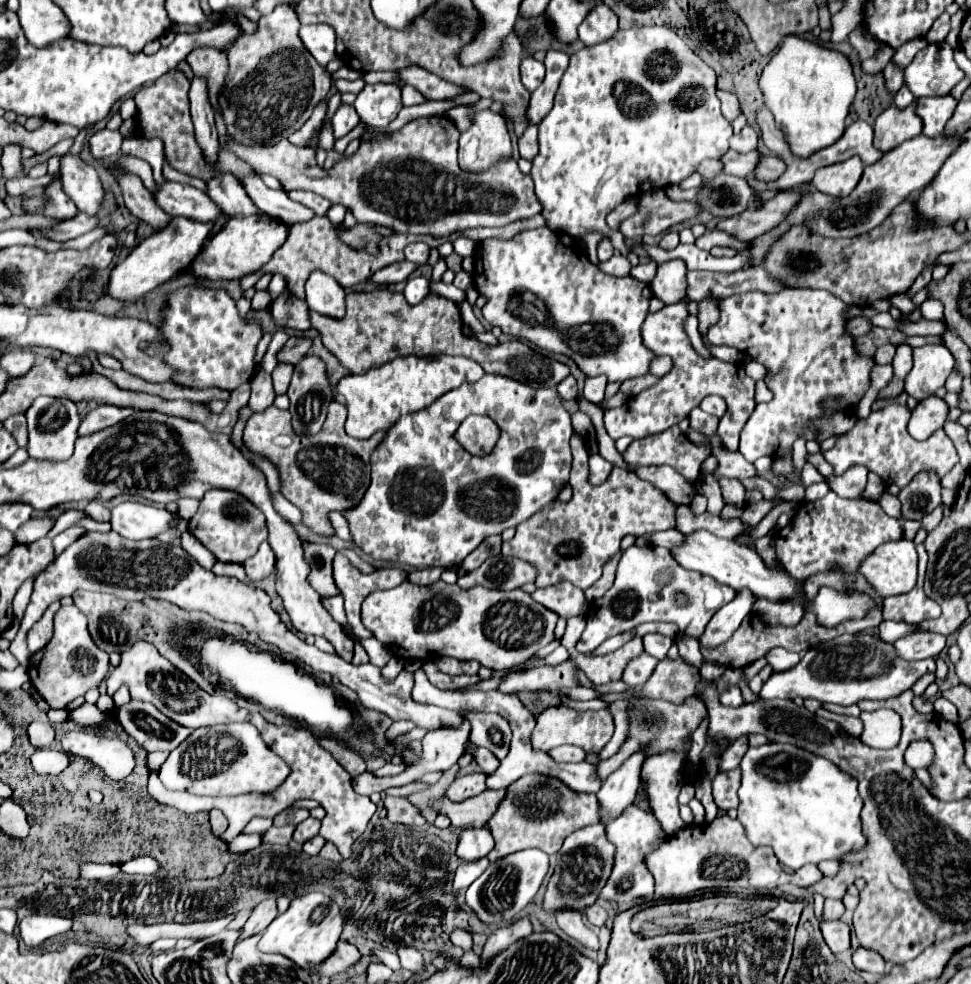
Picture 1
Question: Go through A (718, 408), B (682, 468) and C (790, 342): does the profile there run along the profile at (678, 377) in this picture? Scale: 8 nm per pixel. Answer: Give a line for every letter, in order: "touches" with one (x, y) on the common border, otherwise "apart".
A: touches (717, 395)
B: touches (655, 433)
C: touches (744, 425)

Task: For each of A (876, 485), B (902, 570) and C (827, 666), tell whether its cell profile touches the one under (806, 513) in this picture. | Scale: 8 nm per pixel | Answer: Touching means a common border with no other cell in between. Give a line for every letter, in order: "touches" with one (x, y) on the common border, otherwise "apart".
A: touches (869, 499)
B: touches (875, 549)
C: apart

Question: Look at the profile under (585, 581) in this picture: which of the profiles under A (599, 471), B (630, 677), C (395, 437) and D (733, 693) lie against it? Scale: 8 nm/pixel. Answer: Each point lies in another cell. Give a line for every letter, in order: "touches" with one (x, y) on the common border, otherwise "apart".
A: touches (589, 474)
B: apart
C: touches (571, 457)
D: apart

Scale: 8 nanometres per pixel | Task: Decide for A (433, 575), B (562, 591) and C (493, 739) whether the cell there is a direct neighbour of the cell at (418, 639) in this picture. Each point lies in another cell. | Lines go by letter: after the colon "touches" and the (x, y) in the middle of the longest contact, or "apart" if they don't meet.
A: touches (421, 585)
B: touches (544, 606)
C: apart

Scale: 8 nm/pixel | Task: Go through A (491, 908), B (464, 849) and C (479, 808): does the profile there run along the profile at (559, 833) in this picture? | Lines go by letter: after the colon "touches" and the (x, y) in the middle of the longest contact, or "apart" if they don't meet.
A: touches (521, 850)
B: touches (493, 839)
C: touches (496, 807)

